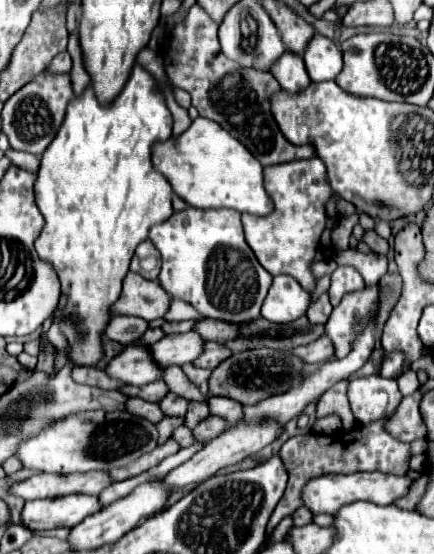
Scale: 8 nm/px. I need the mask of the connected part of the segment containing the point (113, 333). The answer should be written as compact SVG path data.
M112 316L104 328L106 338L114 340L114 342L122 342L128 344L134 338L142 336L144 330L148 328L148 322L142 318L134 318L134 316Z

